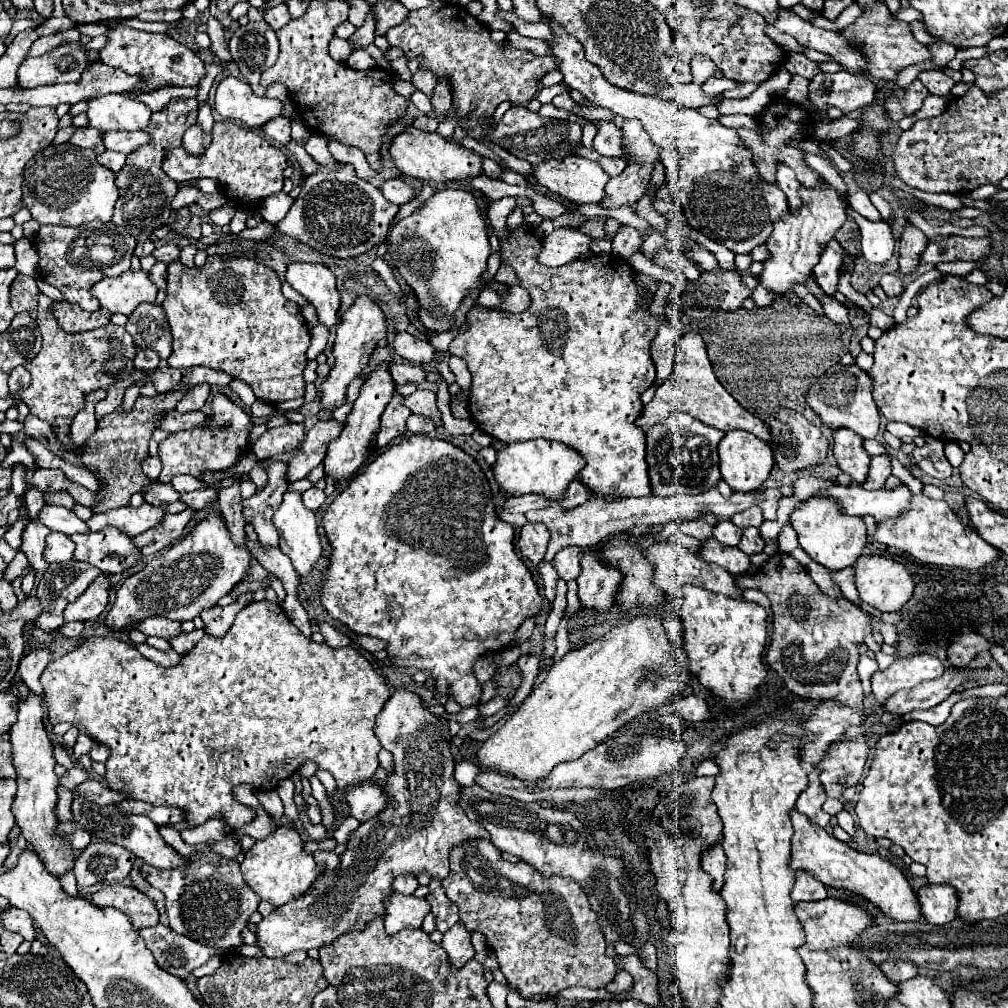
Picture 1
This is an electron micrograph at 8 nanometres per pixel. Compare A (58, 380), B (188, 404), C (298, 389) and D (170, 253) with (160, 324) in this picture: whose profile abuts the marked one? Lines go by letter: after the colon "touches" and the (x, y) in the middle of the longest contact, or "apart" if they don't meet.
A: touches (131, 336)
B: apart
C: touches (169, 330)
D: apart

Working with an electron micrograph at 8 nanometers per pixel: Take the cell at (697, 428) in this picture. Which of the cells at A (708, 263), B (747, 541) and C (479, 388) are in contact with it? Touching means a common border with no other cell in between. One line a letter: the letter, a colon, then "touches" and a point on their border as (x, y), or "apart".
A: apart
B: apart
C: touches (646, 462)

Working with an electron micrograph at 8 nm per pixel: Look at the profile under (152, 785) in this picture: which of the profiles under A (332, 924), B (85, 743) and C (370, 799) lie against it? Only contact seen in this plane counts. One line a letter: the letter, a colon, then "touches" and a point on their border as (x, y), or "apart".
A: touches (376, 718)
B: touches (87, 734)
C: touches (356, 784)

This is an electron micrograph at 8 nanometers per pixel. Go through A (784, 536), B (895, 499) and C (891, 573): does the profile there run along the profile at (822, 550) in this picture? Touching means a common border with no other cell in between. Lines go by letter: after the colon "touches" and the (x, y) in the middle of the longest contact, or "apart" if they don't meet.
A: touches (796, 533)
B: touches (840, 505)
C: touches (856, 559)

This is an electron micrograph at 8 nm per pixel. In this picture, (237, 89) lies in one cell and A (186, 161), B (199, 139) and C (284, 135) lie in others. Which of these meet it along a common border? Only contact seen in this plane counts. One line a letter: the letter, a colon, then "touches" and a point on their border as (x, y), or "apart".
A: touches (240, 124)
B: apart
C: touches (268, 121)

